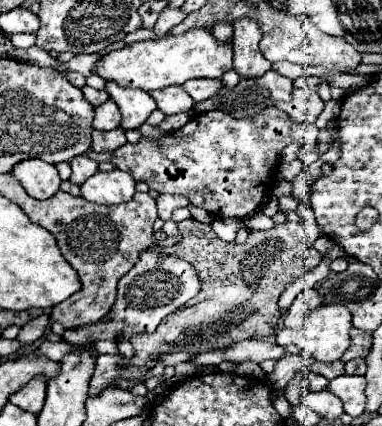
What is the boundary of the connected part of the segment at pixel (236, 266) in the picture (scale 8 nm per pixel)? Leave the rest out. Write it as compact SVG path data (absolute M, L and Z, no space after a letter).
M186 219L178 223L182 241L170 247L170 253L186 259L198 269L202 279L202 291L186 307L166 317L154 333L138 333L130 337L134 347L132 357L116 355L98 355L94 373L88 387L88 397L98 397L108 387L132 389L142 381L142 377L152 369L152 365L164 353L172 351L212 351L226 347L234 341L248 339L254 335L272 335L278 319L282 317L278 309L278 297L282 291L312 271L320 263L320 253L314 247L308 247L298 237L298 231L292 223L276 225L268 231L250 231L244 245L226 243L218 239L210 225L204 225L196 219Z

